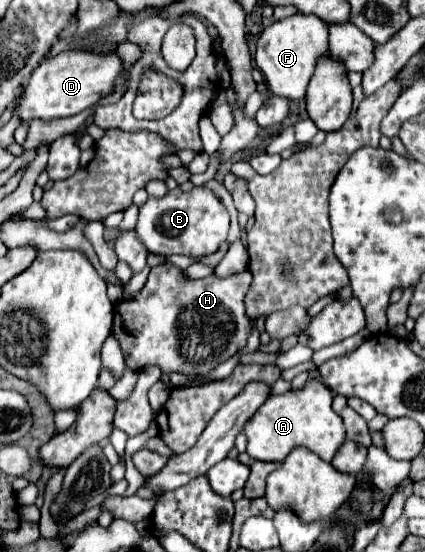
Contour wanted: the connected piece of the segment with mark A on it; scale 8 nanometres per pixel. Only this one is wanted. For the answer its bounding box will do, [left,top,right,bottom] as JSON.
[244,379,346,463]

